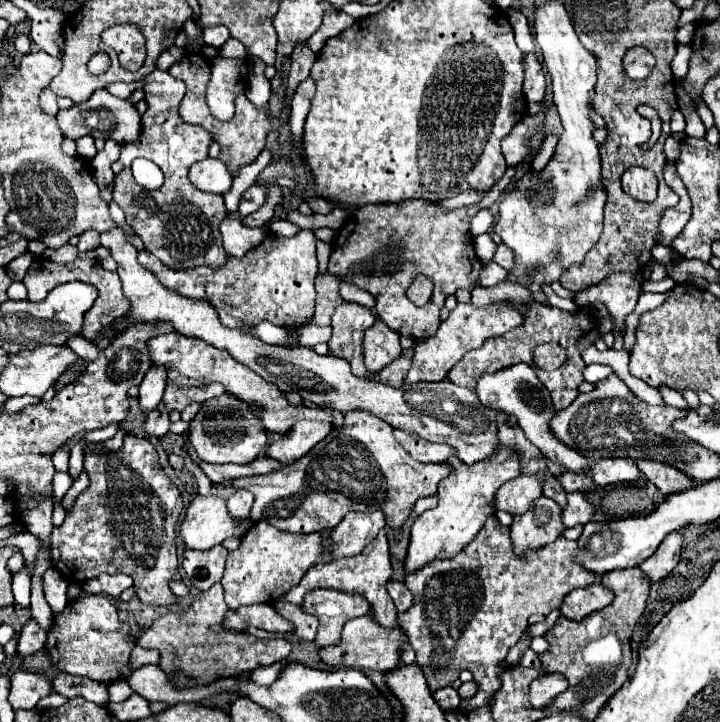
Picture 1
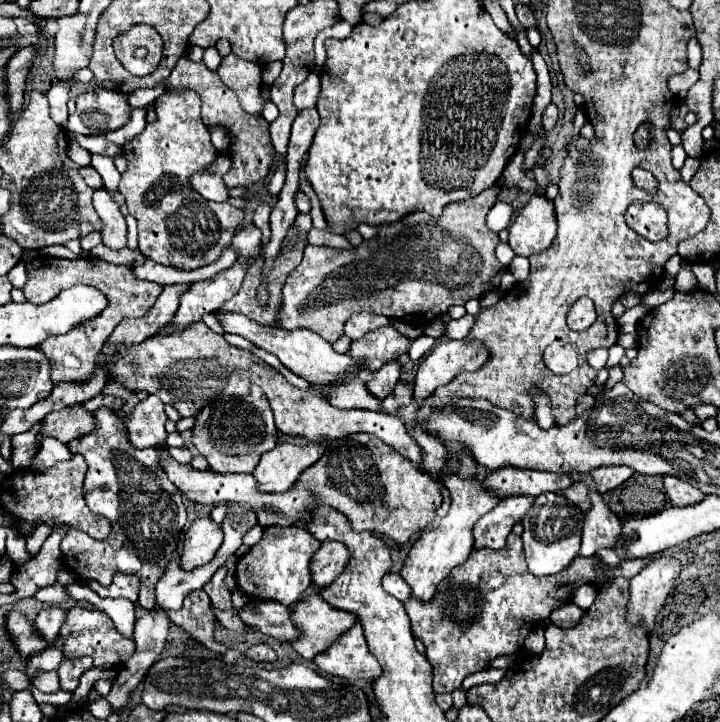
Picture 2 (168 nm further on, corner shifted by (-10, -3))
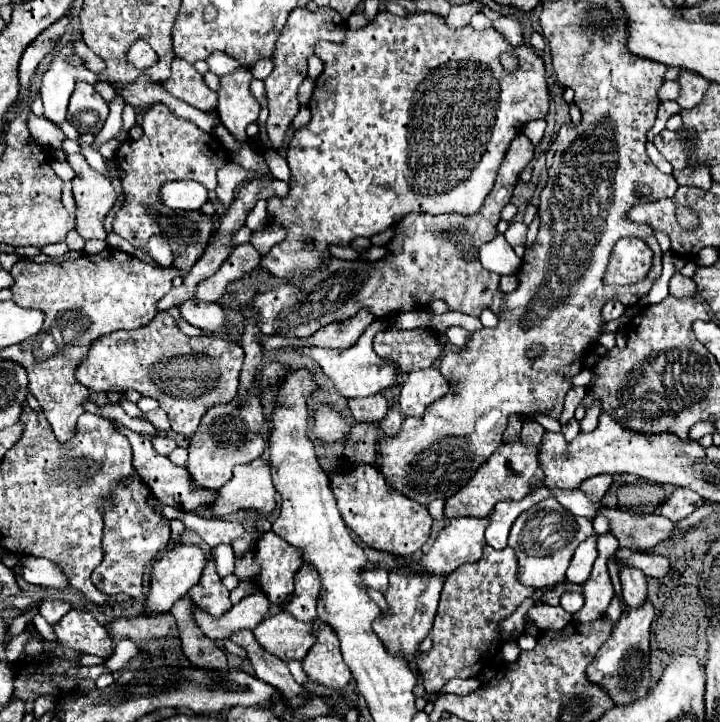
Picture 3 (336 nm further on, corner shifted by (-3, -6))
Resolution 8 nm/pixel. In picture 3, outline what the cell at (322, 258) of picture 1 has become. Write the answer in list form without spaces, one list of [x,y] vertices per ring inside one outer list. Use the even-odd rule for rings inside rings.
[[[266,152],[266,164],[268,164],[270,172],[272,172],[278,180],[288,182],[288,178],[290,178],[290,168],[288,168],[286,160],[284,160],[278,152]]]

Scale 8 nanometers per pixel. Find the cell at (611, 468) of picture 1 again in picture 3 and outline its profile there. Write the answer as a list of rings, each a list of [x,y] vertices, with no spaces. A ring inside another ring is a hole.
[[[600,474],[600,476],[592,476],[592,478],[584,480],[584,484],[580,484],[580,490],[582,490],[590,500],[598,502],[598,500],[604,498],[606,490],[610,488],[610,484],[612,484],[612,476]]]

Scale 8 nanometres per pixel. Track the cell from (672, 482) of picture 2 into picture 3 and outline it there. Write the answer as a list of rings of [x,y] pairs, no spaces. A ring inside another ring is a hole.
[[[676,488],[672,492],[672,496],[662,504],[660,514],[672,522],[680,522],[686,516],[690,516],[698,508],[700,502],[702,502],[702,498],[696,492],[692,492],[688,488]]]

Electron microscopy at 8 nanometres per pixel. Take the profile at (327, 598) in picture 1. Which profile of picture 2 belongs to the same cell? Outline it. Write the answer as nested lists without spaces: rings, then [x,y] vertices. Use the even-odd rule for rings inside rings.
[[[317,593],[303,597],[293,607],[293,613],[295,625],[303,629],[303,637],[299,637],[299,641],[291,641],[291,645],[307,661],[313,661],[315,655],[331,647],[331,643],[335,643],[345,631],[353,627],[353,623],[357,623],[355,613],[331,607]]]

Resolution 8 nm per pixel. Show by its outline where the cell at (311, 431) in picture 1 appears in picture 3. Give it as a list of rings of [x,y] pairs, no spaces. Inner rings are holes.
[[[256,458],[254,462],[250,462],[250,464],[246,464],[246,466],[236,466],[236,468],[232,468],[232,480],[230,480],[224,488],[220,488],[220,490],[216,492],[214,502],[208,504],[208,510],[210,510],[212,516],[224,518],[224,516],[230,516],[230,514],[234,514],[234,512],[238,512],[238,510],[252,508],[252,510],[256,510],[256,512],[260,514],[258,530],[260,530],[260,532],[262,532],[262,530],[268,532],[268,530],[270,530],[270,524],[268,524],[268,520],[266,520],[266,514],[272,512],[274,506],[276,506],[276,488],[274,488],[274,484],[272,484],[270,466],[264,464],[262,458]]]

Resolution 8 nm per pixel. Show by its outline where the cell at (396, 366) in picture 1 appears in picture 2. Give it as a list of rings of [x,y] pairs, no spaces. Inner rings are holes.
[[[399,381],[389,393],[389,397],[383,399],[383,409],[397,409],[399,405],[407,405],[413,401],[413,385],[409,381]]]

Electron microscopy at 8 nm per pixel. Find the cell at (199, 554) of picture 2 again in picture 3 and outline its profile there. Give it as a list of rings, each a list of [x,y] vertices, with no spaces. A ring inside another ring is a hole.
[[[178,544],[172,550],[168,550],[166,554],[162,554],[162,558],[158,558],[152,564],[152,574],[150,574],[150,592],[146,596],[146,606],[144,606],[144,614],[148,616],[156,616],[156,614],[164,614],[172,608],[172,604],[180,598],[184,598],[188,594],[188,590],[200,580],[200,574],[206,566],[206,556],[202,554],[202,550],[198,546],[190,546],[190,544]]]

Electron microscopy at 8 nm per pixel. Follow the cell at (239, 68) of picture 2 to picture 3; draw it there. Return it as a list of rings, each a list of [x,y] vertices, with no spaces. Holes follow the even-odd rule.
[[[238,68],[236,72],[220,78],[218,92],[218,116],[220,122],[234,134],[238,140],[246,140],[246,126],[258,120],[260,102],[250,92],[252,74],[248,68]]]

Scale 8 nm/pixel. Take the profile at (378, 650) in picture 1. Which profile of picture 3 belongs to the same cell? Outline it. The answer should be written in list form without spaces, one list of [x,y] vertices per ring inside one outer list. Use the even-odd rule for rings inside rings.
[[[328,624],[318,626],[314,632],[316,632],[316,642],[302,660],[306,676],[328,688],[336,688],[336,690],[346,688],[352,674],[342,660],[336,632],[332,632]]]

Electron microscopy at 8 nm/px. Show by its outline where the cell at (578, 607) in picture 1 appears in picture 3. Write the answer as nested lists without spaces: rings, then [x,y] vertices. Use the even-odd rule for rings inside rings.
[[[548,604],[532,606],[526,616],[536,624],[538,630],[562,630],[572,620],[572,616],[564,608]]]

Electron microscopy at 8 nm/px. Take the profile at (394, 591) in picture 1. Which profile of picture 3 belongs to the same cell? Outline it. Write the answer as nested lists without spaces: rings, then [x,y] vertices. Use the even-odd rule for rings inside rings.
[[[366,570],[362,572],[362,580],[366,586],[386,592],[388,590],[388,572],[386,570]]]

